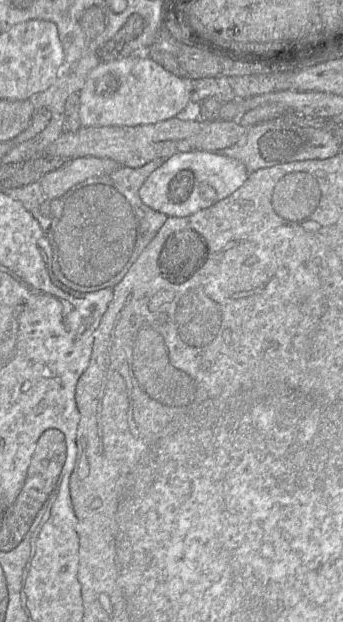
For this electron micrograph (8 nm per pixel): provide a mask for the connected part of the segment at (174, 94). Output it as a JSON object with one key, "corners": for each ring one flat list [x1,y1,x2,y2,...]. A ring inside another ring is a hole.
{"corners":[[124,57,101,62,92,69,79,92,80,126,137,127,172,118,195,119,198,104,191,104,192,79,178,77,150,57]]}

